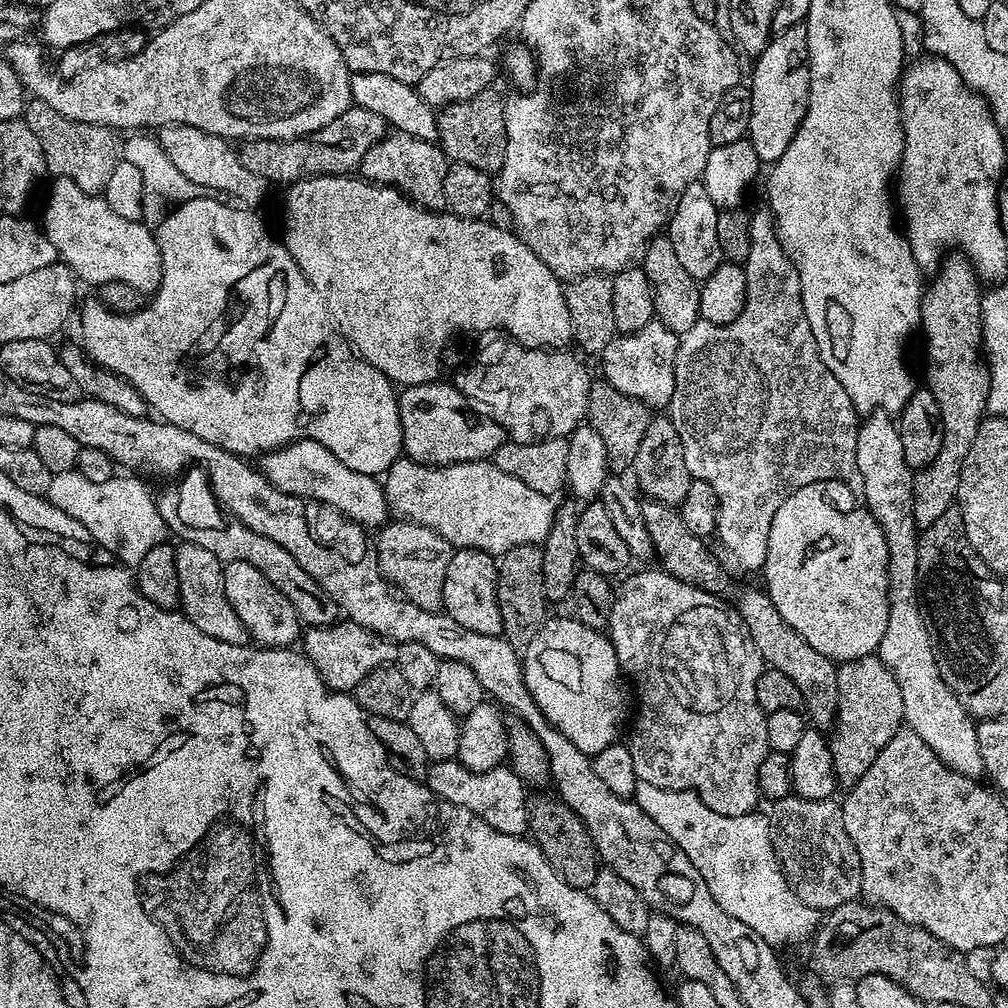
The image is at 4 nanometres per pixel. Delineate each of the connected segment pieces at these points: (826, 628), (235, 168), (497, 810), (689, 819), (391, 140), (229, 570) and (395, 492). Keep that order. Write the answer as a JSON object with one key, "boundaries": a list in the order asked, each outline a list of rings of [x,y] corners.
{"boundaries":[[[[820,484],[802,486],[802,490],[794,490],[778,506],[778,514],[774,514],[770,534],[768,535],[768,549],[766,550],[766,562],[762,569],[764,581],[763,587],[768,593],[768,597],[774,602],[778,614],[818,650],[818,654],[826,654],[831,660],[843,662],[871,656],[879,649],[882,642],[882,634],[886,634],[886,618],[888,617],[888,551],[886,550],[886,538],[882,534],[882,526],[878,526],[876,519],[869,514],[863,507],[857,506],[853,512],[839,512],[830,501],[824,497],[823,487]]],[[[185,124],[167,125],[158,134],[159,145],[182,175],[203,190],[238,199],[241,205],[256,208],[266,196],[270,182],[242,166],[239,153],[231,143],[214,134]]],[[[455,758],[437,760],[428,765],[426,783],[438,798],[478,814],[482,822],[494,826],[494,830],[502,834],[524,836],[528,832],[529,797],[524,796],[526,785],[512,773],[511,767],[501,766],[489,772],[475,772],[466,770],[466,766],[462,766]]],[[[637,783],[635,802],[640,809],[676,843],[686,858],[694,862],[698,874],[706,878],[706,886],[710,886],[710,894],[714,894],[714,902],[730,914],[730,918],[738,918],[738,922],[746,922],[754,934],[758,934],[767,944],[796,944],[799,940],[807,941],[815,933],[821,923],[822,916],[817,909],[806,906],[796,897],[794,890],[786,882],[780,864],[776,861],[776,851],[772,845],[772,821],[767,815],[760,816],[754,811],[749,816],[727,816],[710,810],[694,792],[675,792],[662,790],[658,786]]],[[[392,130],[381,140],[374,142],[370,150],[366,150],[366,158],[362,158],[358,172],[363,179],[374,184],[382,184],[385,188],[397,188],[412,203],[419,204],[422,208],[440,210],[445,207],[444,183],[449,163],[439,143]]],[[[250,562],[224,564],[224,585],[226,598],[230,598],[230,606],[234,606],[234,614],[242,618],[242,626],[246,626],[249,637],[257,645],[266,648],[286,648],[297,643],[302,632],[300,616],[294,610],[294,606],[290,606],[290,598],[279,592],[274,582],[268,581],[262,575],[262,570],[254,570]]],[[[401,458],[394,461],[388,471],[382,477],[384,485],[384,497],[388,503],[388,511],[395,519],[409,520],[412,524],[421,524],[430,530],[434,530],[438,534],[442,534],[442,538],[446,538],[446,542],[451,544],[453,549],[457,548],[477,548],[483,552],[499,554],[510,550],[519,544],[538,544],[543,545],[544,540],[550,534],[552,524],[556,521],[557,501],[546,494],[538,494],[538,490],[530,490],[530,486],[526,486],[526,482],[518,482],[518,478],[510,478],[510,474],[502,474],[502,470],[498,470],[498,466],[486,460],[475,460],[469,464],[451,464],[445,468],[427,468],[425,464],[419,464],[407,458]]]]}

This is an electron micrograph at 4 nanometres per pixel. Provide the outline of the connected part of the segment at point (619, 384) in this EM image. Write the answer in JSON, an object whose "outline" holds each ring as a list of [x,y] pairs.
{"outline":[[[653,318],[646,326],[642,326],[642,330],[618,334],[610,346],[599,353],[598,360],[604,367],[603,379],[614,386],[614,390],[622,390],[622,394],[638,398],[649,409],[667,409],[674,394],[674,366],[679,345],[680,336]]]}

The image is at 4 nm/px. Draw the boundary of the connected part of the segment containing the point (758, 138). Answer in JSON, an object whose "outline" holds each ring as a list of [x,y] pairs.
{"outline":[[[803,24],[775,33],[760,56],[755,57],[750,87],[750,126],[746,139],[754,146],[754,154],[768,166],[776,163],[786,146],[794,142],[794,134],[808,109],[810,98],[810,66],[808,43]]]}

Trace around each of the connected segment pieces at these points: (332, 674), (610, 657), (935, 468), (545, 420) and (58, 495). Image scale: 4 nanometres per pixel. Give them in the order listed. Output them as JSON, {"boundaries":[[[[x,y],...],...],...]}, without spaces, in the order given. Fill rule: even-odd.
{"boundaries":[[[[347,618],[337,619],[335,624],[309,627],[303,633],[302,651],[306,659],[318,670],[322,682],[333,692],[351,693],[370,674],[370,670],[381,668],[383,664],[395,664],[397,645],[366,626],[358,626]]],[[[560,616],[557,620],[545,619],[542,630],[538,630],[527,648],[523,649],[524,681],[544,717],[559,732],[566,734],[566,738],[570,738],[570,742],[574,742],[574,746],[578,746],[582,754],[593,757],[621,739],[624,719],[627,716],[629,719],[630,716],[628,696],[624,693],[625,681],[622,679],[618,654],[611,639],[604,632],[594,630],[581,620],[568,616]]],[[[960,254],[949,255],[931,280],[932,285],[923,289],[920,298],[918,328],[921,333],[924,331],[924,336],[928,339],[928,345],[924,348],[925,354],[928,355],[926,387],[940,403],[944,437],[942,450],[938,450],[938,458],[934,458],[930,466],[917,468],[912,473],[912,509],[916,527],[920,530],[928,528],[941,514],[946,514],[946,510],[957,503],[963,463],[974,443],[978,428],[986,417],[990,394],[990,374],[982,355],[981,281],[970,261]]],[[[530,350],[527,360],[524,360],[524,373],[516,390],[518,396],[512,411],[495,419],[515,443],[529,444],[539,440],[549,440],[555,436],[567,438],[587,417],[588,395],[594,383],[594,376],[588,373],[587,366],[579,360],[581,357],[576,356],[571,356],[568,350]]],[[[74,470],[58,472],[53,475],[46,499],[58,506],[58,510],[70,514],[74,522],[82,522],[96,543],[119,563],[135,570],[149,550],[165,543],[170,536],[168,524],[156,505],[156,496],[148,493],[143,482],[136,474],[117,474],[110,478],[110,482],[89,482]]]]}

